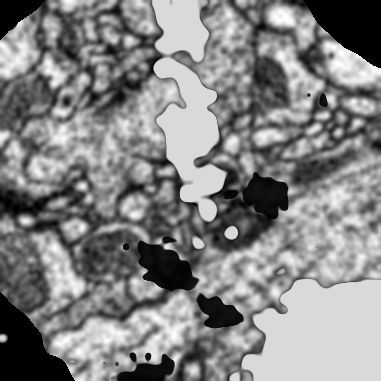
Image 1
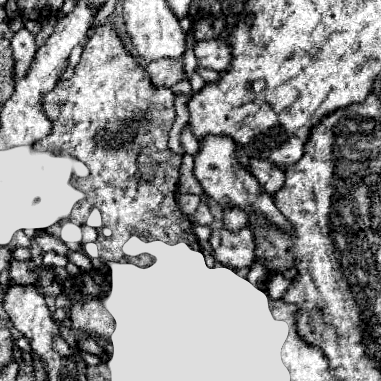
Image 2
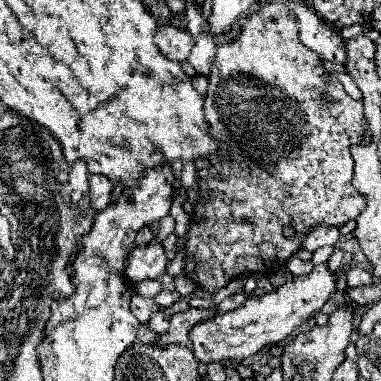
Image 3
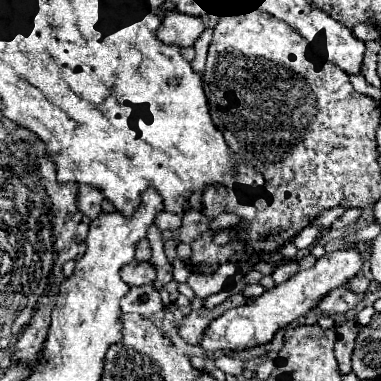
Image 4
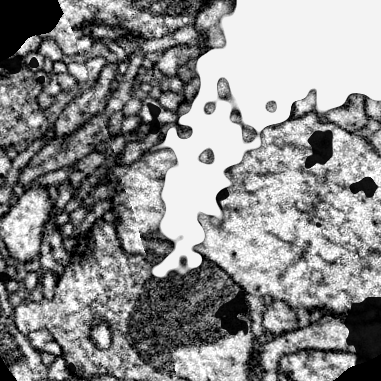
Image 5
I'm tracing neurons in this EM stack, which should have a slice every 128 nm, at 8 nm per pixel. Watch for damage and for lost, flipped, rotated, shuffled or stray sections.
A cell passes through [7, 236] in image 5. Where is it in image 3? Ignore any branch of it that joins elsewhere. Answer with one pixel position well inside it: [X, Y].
[237, 335]

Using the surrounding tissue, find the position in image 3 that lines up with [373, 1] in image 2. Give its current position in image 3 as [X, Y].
[7, 1]

